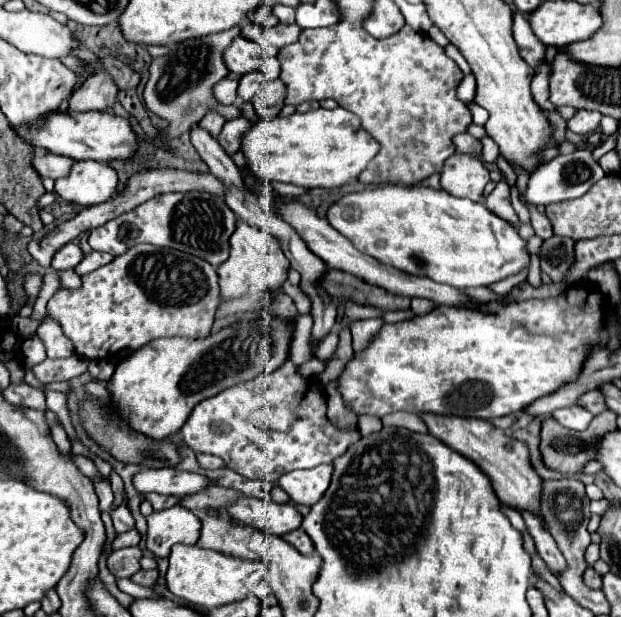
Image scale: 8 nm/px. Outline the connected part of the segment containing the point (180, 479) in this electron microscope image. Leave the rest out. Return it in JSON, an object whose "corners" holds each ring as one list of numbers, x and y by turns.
{"corners":[[143,469,133,477,133,487,143,495,161,493,183,497,201,491,207,483,205,477,181,469]]}

